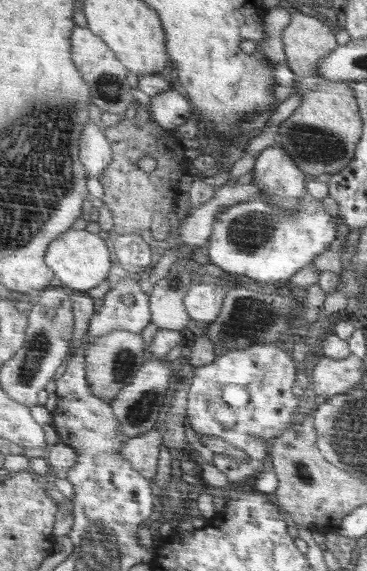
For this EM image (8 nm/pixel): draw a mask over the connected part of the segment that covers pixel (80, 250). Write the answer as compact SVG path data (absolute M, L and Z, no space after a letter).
M70 229L64 235L53 240L45 252L45 263L49 265L50 269L53 269L56 277L55 283L67 287L68 290L74 289L80 292L90 291L100 282L104 282L108 276L108 270L112 266L106 242L99 235L90 234L86 229Z

